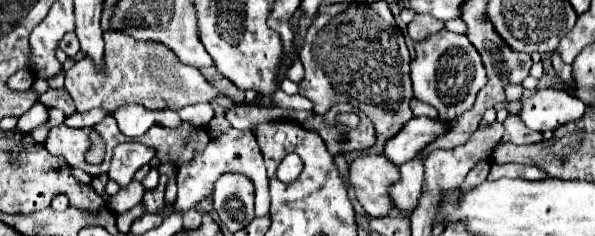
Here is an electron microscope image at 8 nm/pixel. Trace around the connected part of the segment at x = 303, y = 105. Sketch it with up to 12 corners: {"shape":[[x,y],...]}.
{"shape":[[277,91],[273,99],[287,109],[307,109],[313,103],[307,97]]}

